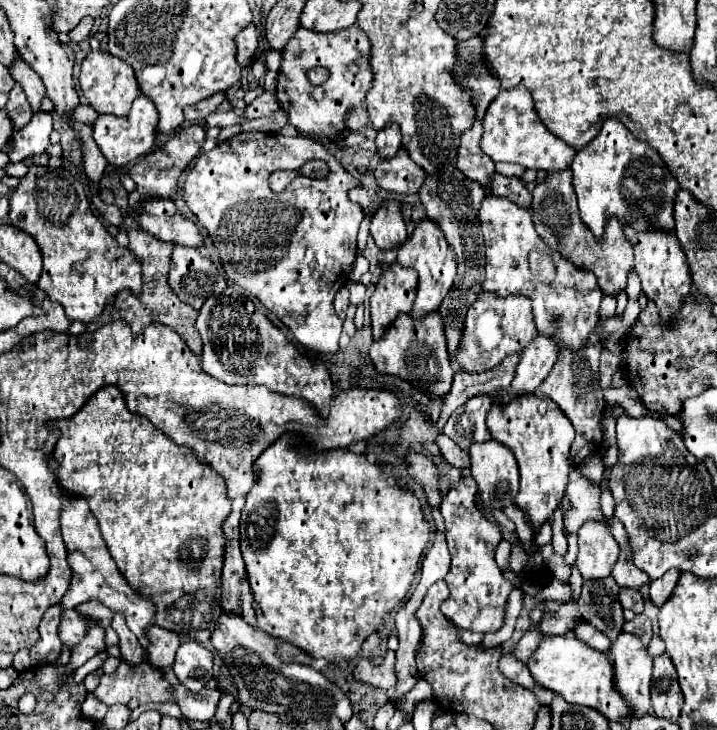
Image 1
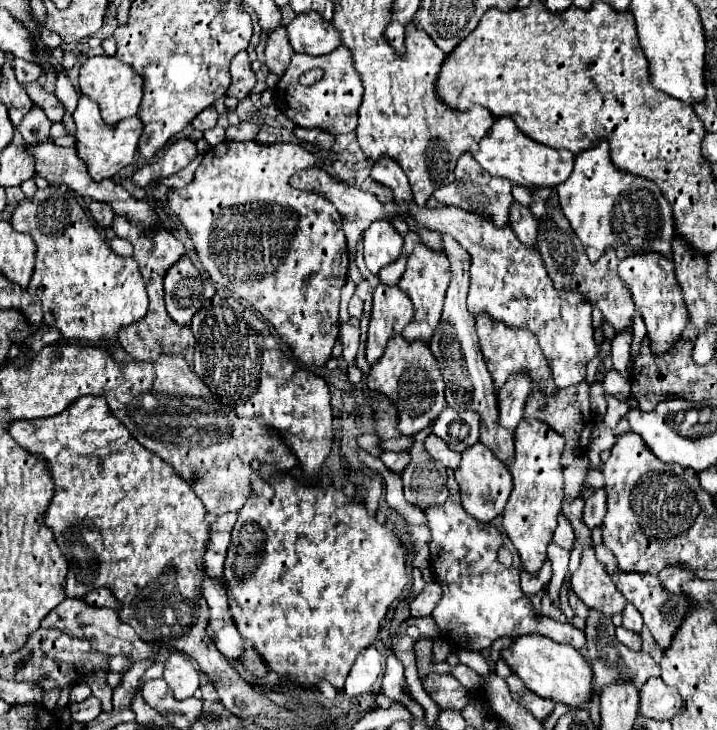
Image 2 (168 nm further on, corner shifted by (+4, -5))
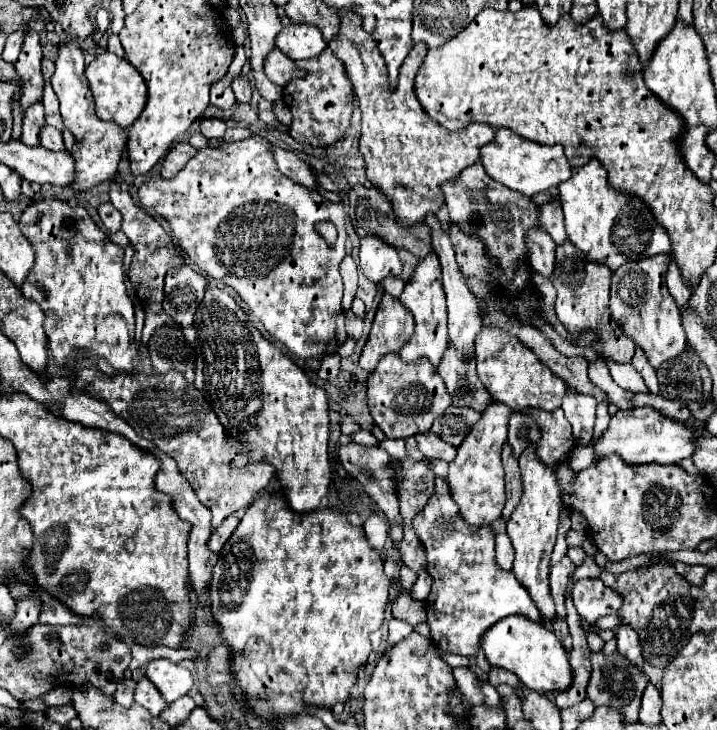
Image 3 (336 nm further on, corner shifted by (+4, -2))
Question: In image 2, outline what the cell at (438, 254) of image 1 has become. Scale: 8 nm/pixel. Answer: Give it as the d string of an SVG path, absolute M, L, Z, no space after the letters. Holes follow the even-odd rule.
M423 243L415 245L411 257L407 259L407 269L405 269L405 273L399 281L399 287L407 293L407 297L411 299L411 303L415 307L413 321L401 333L403 339L425 341L425 343L431 341L431 335L433 335L433 331L435 331L435 327L439 325L439 319L441 319L447 285L449 285L449 259L447 259L447 255L431 251Z

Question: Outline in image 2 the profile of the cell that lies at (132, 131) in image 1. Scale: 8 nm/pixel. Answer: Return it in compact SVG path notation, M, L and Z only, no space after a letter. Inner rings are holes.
M79 95L77 109L73 111L73 121L75 121L77 155L85 161L91 179L95 179L95 181L111 179L117 171L121 171L123 167L133 163L133 157L137 153L137 141L139 141L141 131L143 131L139 117L123 119L117 125L105 125L101 115L99 115L97 103L87 99L85 95Z

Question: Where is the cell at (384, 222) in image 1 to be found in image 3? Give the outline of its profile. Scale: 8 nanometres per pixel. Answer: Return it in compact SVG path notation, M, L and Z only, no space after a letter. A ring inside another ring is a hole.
M375 234L361 238L359 262L363 274L373 282L381 282L385 276L391 274L393 276L401 274L401 260L397 248L391 248L391 244L383 242Z

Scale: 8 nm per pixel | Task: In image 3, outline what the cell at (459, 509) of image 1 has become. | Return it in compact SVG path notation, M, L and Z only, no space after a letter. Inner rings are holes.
M435 478L435 496L431 496L427 508L415 516L413 530L425 546L427 572L433 576L433 588L427 600L427 622L433 642L437 642L443 652L475 656L481 636L499 620L513 614L543 622L541 612L513 572L501 570L495 564L495 530L491 526L471 526L459 512L449 516L449 486L443 478Z

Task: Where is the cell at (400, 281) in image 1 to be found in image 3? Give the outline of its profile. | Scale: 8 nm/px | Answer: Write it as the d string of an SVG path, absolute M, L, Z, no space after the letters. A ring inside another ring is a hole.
M383 294L383 300L377 308L369 340L359 358L359 366L371 372L377 362L391 352L399 352L403 344L413 336L413 316L411 312L389 294Z

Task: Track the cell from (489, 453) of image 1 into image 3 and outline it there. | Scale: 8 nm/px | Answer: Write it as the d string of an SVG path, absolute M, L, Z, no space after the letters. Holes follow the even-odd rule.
M493 402L483 412L481 420L479 420L479 424L475 424L473 432L457 448L459 450L457 458L449 464L447 484L449 484L451 496L457 502L461 516L473 526L491 524L503 512L507 494L505 494L505 480L503 480L501 448L507 440L507 426L509 426L511 412L513 410L507 404Z

